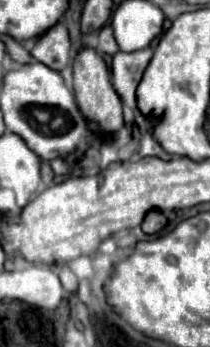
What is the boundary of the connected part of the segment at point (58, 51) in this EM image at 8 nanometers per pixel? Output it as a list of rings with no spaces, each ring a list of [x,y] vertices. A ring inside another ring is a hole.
[[[61,20],[45,34],[35,38],[35,48],[31,50],[31,56],[53,70],[63,70],[71,64],[71,40]]]

